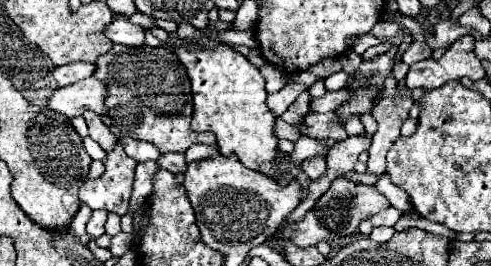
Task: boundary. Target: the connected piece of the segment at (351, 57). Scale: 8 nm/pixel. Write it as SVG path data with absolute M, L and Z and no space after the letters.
M345 52L343 56L340 56L339 60L341 60L341 66L343 66L343 72L353 76L363 61L363 57L355 52Z

